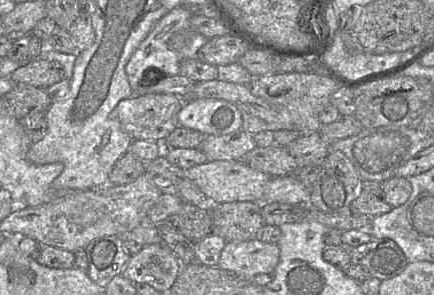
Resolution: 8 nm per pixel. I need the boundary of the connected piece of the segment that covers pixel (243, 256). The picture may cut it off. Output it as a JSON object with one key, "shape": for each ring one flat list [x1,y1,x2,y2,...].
{"shape":[[258,238,244,242,226,242,217,266,252,279,258,274,273,274,279,257,277,244,262,242]]}

